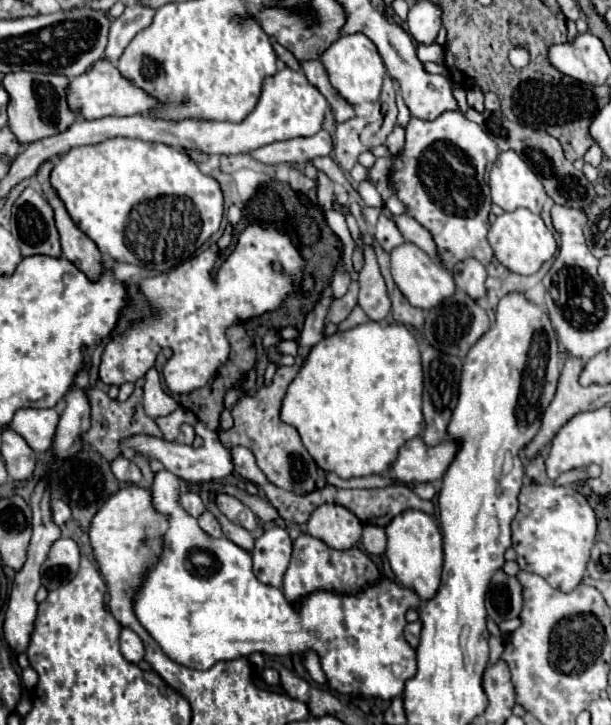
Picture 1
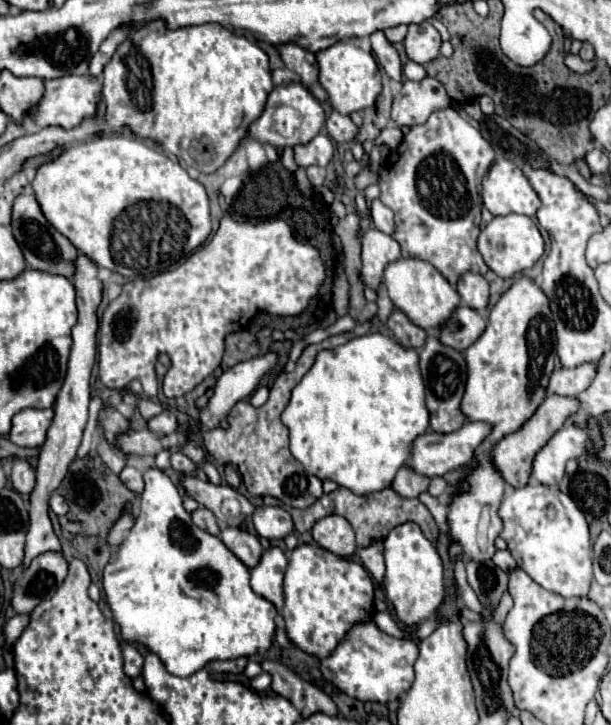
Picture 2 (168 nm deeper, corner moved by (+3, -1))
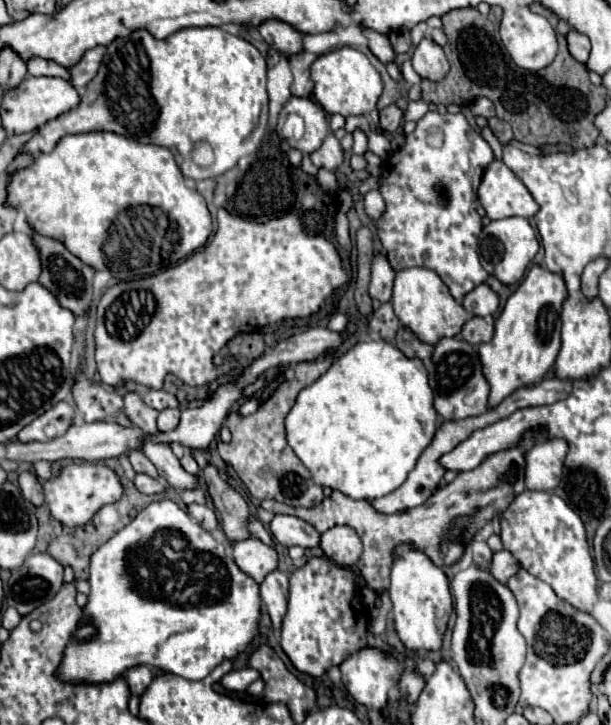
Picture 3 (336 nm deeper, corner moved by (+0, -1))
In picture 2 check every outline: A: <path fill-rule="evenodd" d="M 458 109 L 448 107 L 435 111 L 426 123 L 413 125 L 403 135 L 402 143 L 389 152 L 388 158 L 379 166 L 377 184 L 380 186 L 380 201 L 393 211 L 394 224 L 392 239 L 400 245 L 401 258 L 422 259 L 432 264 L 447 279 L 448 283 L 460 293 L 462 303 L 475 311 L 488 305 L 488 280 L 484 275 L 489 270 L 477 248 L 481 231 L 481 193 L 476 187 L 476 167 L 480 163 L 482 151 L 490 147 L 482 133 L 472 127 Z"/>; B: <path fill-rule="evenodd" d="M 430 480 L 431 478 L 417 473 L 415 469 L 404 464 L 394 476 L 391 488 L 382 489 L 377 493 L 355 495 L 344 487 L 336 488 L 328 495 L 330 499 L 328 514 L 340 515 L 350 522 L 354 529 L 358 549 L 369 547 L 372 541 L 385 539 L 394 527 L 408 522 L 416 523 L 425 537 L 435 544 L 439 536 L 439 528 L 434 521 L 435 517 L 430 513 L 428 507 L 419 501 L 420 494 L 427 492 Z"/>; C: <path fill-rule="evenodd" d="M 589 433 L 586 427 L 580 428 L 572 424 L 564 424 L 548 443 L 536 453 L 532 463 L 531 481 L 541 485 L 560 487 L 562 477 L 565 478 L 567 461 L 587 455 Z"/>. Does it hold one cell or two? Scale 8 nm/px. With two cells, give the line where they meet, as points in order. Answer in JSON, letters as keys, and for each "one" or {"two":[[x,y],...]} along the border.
{"A":{"two":[[483,276],[479,273],[468,271],[457,281],[455,288]]},"B":{"two":[[391,489],[405,498],[418,498]]},"C":"one"}

